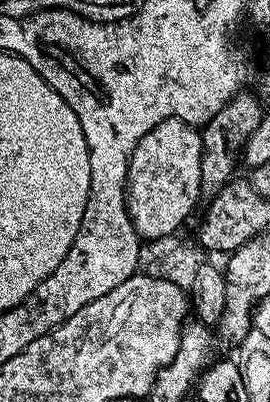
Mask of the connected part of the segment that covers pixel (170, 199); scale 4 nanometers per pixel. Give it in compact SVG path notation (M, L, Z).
M167 118L161 124L156 126L146 134L135 145L135 151L131 153L131 163L127 169L127 211L133 220L133 228L139 233L140 239L152 240L159 237L172 237L176 232L175 229L190 216L195 210L195 205L198 204L199 198L203 194L203 185L201 184L201 156L203 154L203 135L196 127L192 126L190 122L183 122L180 118Z

